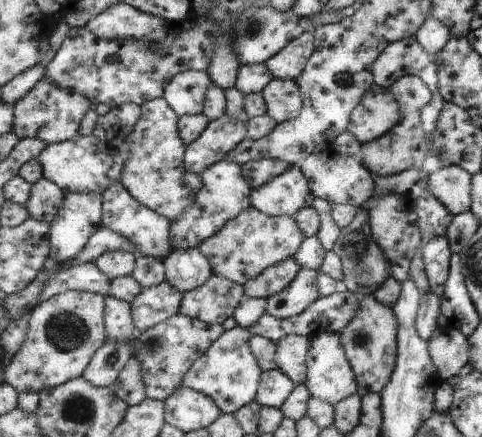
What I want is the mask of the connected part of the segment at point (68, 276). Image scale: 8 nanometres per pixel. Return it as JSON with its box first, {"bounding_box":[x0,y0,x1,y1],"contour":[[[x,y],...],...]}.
{"bounding_box":[41,263,112,302],"contour":[[[75,263],[60,269],[45,286],[41,302],[51,300],[68,291],[90,291],[106,298],[112,290],[111,278],[96,263]]]}

